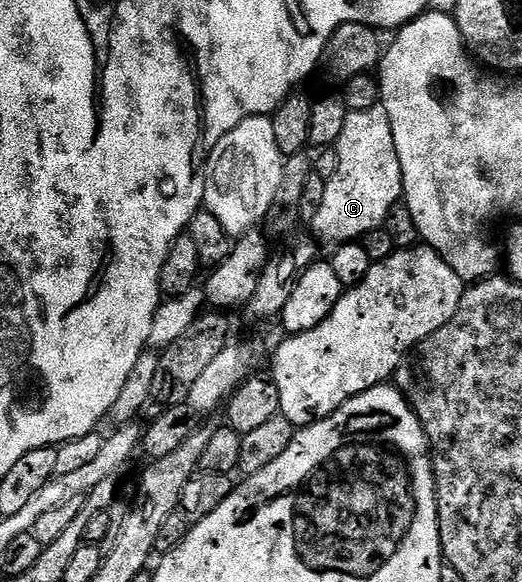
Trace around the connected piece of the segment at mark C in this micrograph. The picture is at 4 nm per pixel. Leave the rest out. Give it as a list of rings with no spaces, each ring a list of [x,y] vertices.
[[[382,106],[349,112],[344,129],[336,144],[339,165],[332,179],[326,181],[324,201],[316,209],[312,231],[323,244],[337,245],[361,240],[369,231],[377,231],[385,224],[389,211],[403,198],[400,157],[396,153],[396,141],[392,141],[392,121],[388,121],[388,109]]]

